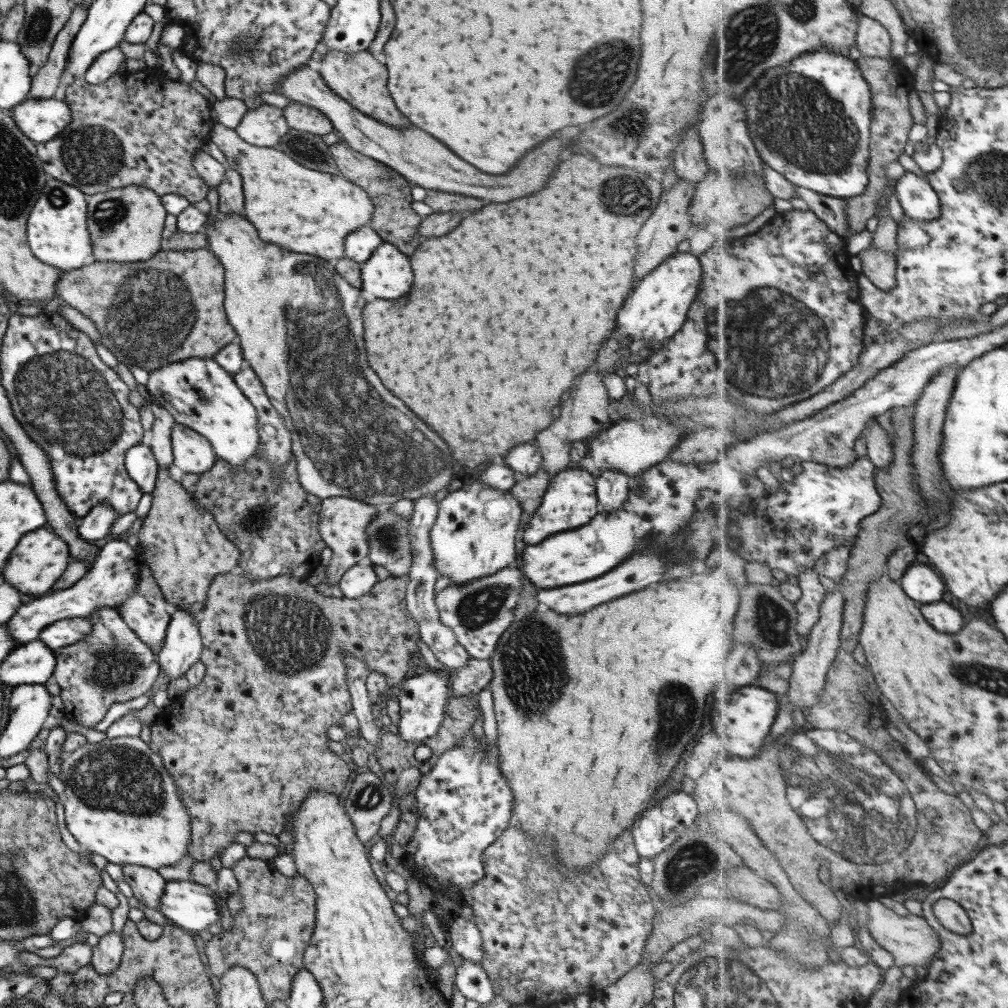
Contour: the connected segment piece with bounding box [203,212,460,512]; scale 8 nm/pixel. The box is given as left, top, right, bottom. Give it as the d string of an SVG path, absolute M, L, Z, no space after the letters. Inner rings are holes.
M219 212L213 224L210 221L206 222L203 232L208 239L206 248L212 251L219 258L222 266L224 266L226 314L228 314L230 326L236 330L236 340L241 346L243 357L248 360L251 369L259 376L265 393L268 395L274 408L278 411L278 414L284 419L286 430L290 432L291 453L294 454L294 459L296 459L302 489L306 490L306 493L320 499L334 496L353 498L354 500L375 505L376 509L380 512L388 511L392 507L392 504L400 499L410 498L414 501L418 497L434 495L437 491L442 491L443 488L448 488L451 491L450 484L456 483L454 480L455 471L460 471L460 468L454 470L454 458L450 458L450 448L446 446L446 442L438 434L434 434L430 430L430 426L426 426L426 422L422 422L414 412L410 412L408 406L402 400L398 400L394 394L390 394L390 390L386 390L386 386L380 384L378 376L374 374L374 370L366 362L364 326L362 326L362 311L366 302L364 297L360 295L361 290L353 287L343 276L338 274L338 271L335 270L334 262L329 262L314 255L310 256L310 254L294 254L294 252L288 252L288 250L284 252L280 246L262 242L258 238L258 234L256 234L256 228L244 216L238 216L238 214L232 216ZM354 420L360 422L362 426L366 426L368 432L370 432L370 436L368 434L358 434L358 426L356 428L350 428L350 426L354 426Z

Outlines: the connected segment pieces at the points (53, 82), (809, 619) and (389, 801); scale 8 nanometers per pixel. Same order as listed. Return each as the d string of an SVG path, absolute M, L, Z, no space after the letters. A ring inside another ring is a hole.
M74 5L70 19L54 39L46 64L43 68L36 70L32 77L29 98L49 99L54 96L54 92L58 90L64 68L66 68L65 62L74 37L88 17L88 13L89 8L86 8L86 6Z
M815 568L802 573L798 583L803 588L803 597L797 602L800 613L797 627L801 634L810 636L820 622L821 608L830 592L820 582L820 573Z
M359 771L342 804L355 826L356 836L363 842L378 836L382 819L393 808L393 796L388 782L372 773Z

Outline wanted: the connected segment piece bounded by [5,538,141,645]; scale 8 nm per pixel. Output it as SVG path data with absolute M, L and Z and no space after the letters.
M114 538L100 548L90 570L78 582L64 590L43 596L30 602L23 602L16 614L5 622L13 640L20 645L32 642L39 638L46 625L68 618L87 617L98 607L112 607L118 610L132 593L137 585L139 574L140 555L135 552L122 538Z

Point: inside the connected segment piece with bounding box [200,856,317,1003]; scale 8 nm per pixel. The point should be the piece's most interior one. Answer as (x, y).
(269, 937)

